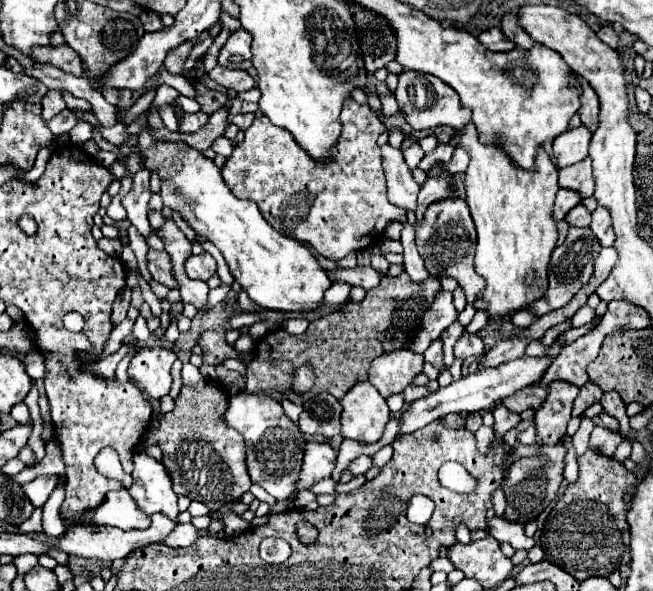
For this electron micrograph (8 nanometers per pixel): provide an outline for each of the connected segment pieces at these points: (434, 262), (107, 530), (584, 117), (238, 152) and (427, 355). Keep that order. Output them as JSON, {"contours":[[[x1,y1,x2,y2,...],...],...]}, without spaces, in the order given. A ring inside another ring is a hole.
{"contours":[[[450,199,438,201,430,205,424,213,424,219,414,225,416,229,416,245,420,257,430,275,434,277,452,277,458,281,462,291,466,293,466,301,472,305,478,293,484,289,482,277,474,271,474,253,476,253,476,237,474,237,474,221,470,217,468,205,464,199]],[[160,513,152,515,152,525,148,529,136,529,136,531,122,531,122,529,114,529,114,527,106,527,106,525,72,525,66,529,64,537,60,537,54,543,54,549,64,551,68,555,80,555,86,559,102,559,102,561,114,561,114,559,122,559,128,553,132,553,134,549,148,545,148,543,162,543,170,531,174,529,174,521,166,521,166,517,162,517]],[[582,77,580,79,580,85,582,85,582,107,578,111,580,115,580,121,584,127,588,127,592,133,596,131,598,127,598,113,600,113,600,103,598,103,598,97,596,97,596,91,588,85,588,81,584,81]],[[348,97,342,105,340,113,342,133,338,143,330,151,330,163,316,161,310,153,306,153,290,131,278,129,270,125,268,117,256,117,254,123,246,129,246,137,238,143,232,155,226,159,222,167,222,177,228,189,242,199,256,201,264,219,280,233,288,233,290,239,312,245,320,255,338,261,350,251,360,251,374,245,380,237,388,221,406,223,406,215,402,209,394,209,386,201,386,179,382,171,382,155,378,147,378,137,384,133,384,125,378,115,370,109,370,105,360,105,352,97]],[[436,339,430,343,430,347,424,351,424,359,428,363,432,363,434,367,438,367,440,371,444,371,444,363,442,363,442,341]]]}

